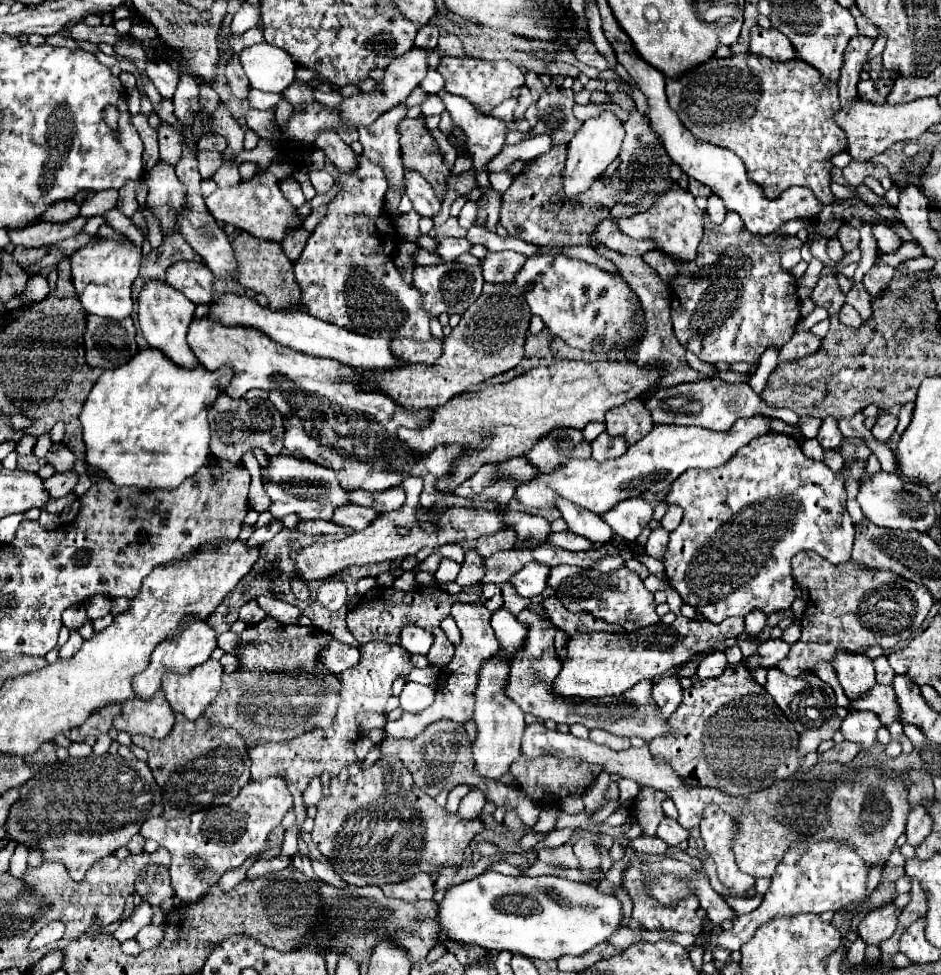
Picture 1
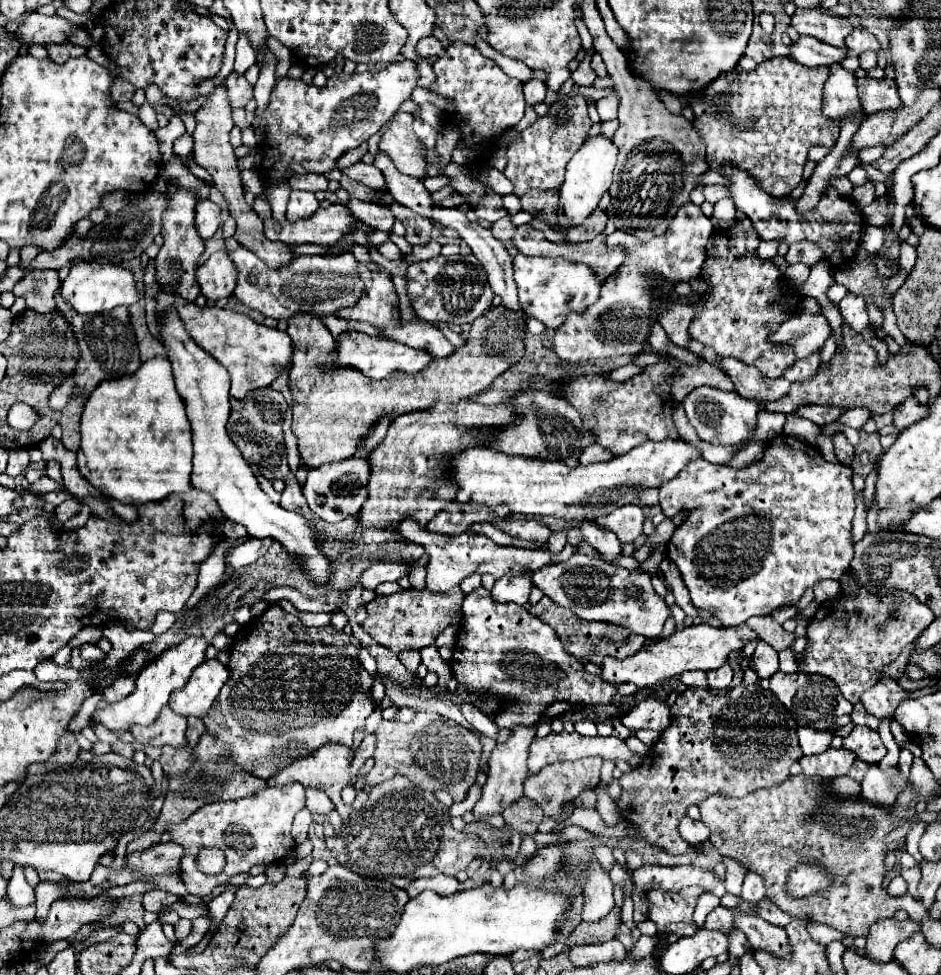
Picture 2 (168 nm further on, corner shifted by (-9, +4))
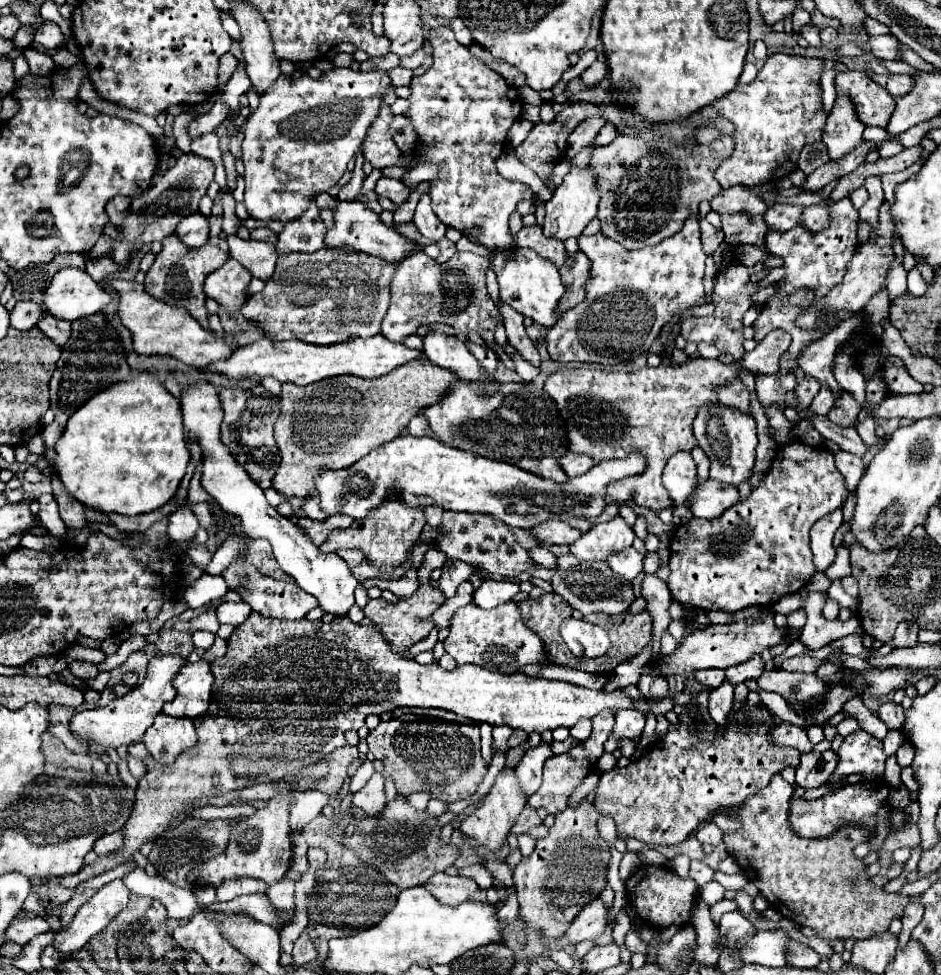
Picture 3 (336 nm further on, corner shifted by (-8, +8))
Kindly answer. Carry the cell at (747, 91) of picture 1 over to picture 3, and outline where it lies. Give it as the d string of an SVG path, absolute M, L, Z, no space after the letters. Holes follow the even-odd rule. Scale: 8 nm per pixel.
M772 54L768 56L764 68L758 72L752 84L738 84L736 90L726 94L720 100L720 114L736 124L736 132L732 134L736 148L732 158L722 162L718 168L718 182L722 188L732 186L756 186L758 182L776 182L796 170L800 150L806 144L818 142L822 138L822 128L826 124L826 112L822 110L822 92L818 88L818 78L822 74L822 60L802 58L790 54Z

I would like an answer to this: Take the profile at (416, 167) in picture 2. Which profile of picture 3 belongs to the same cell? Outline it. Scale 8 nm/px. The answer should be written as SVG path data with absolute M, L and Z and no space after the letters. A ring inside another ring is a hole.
M388 104L380 106L376 120L370 124L370 130L362 142L364 160L370 162L374 168L394 166L396 160L400 158L400 150L388 134L388 126L392 118L394 114L390 112L390 106Z

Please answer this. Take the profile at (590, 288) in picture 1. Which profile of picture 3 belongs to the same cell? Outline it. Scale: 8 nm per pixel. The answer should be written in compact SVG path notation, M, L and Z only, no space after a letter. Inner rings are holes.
M510 248L494 256L492 270L500 284L500 292L498 292L500 302L512 306L522 316L532 318L536 324L542 324L546 328L556 324L558 318L554 310L558 300L564 294L564 286L562 286L558 268L550 260L540 258L534 250L528 250L528 248Z

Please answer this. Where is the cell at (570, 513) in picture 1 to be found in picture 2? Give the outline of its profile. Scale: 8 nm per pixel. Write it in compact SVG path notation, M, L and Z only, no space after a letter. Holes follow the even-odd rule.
M583 520L579 528L581 528L585 540L591 546L595 546L595 550L599 550L607 560L613 560L615 556L621 554L621 542L615 536L615 532L603 528L603 526L597 526L593 520Z

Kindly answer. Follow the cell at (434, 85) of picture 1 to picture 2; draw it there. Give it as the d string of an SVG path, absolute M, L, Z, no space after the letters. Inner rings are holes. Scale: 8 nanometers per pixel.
M419 62L419 82L417 84L429 88L429 86L433 86L433 82L435 82L435 72L433 72L431 64L429 62Z

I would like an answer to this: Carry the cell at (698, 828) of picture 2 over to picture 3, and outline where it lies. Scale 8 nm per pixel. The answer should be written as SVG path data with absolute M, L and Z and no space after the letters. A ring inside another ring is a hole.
M706 822L706 824L702 824L702 826L696 830L696 838L698 838L702 844L718 846L718 844L722 842L722 830L718 830L718 826L714 826L712 822Z

